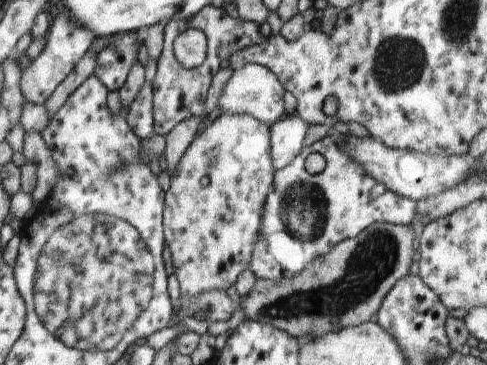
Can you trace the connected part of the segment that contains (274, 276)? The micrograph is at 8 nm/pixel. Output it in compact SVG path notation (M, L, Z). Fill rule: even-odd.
M327 135L304 147L287 167L274 173L248 268L256 278L278 280L293 277L334 245L357 237L372 223L409 225L414 211L413 200L389 191L372 178L361 164L354 162L348 153L339 149L334 138ZM309 153L324 155L326 168L321 173L312 175L305 169Z

